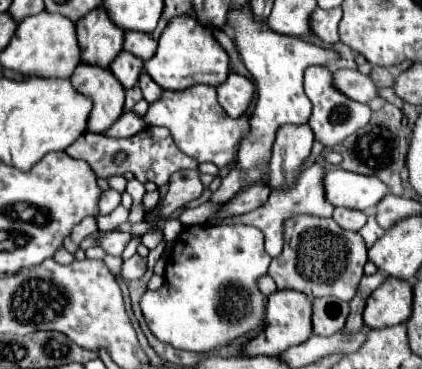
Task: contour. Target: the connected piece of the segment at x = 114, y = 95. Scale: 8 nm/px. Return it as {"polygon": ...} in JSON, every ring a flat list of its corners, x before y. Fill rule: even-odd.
{"polygon":[[80,63,70,77,72,87,88,97,94,107,88,117,88,133,104,133,112,123,122,115,124,107,124,89,120,81,102,67]]}

